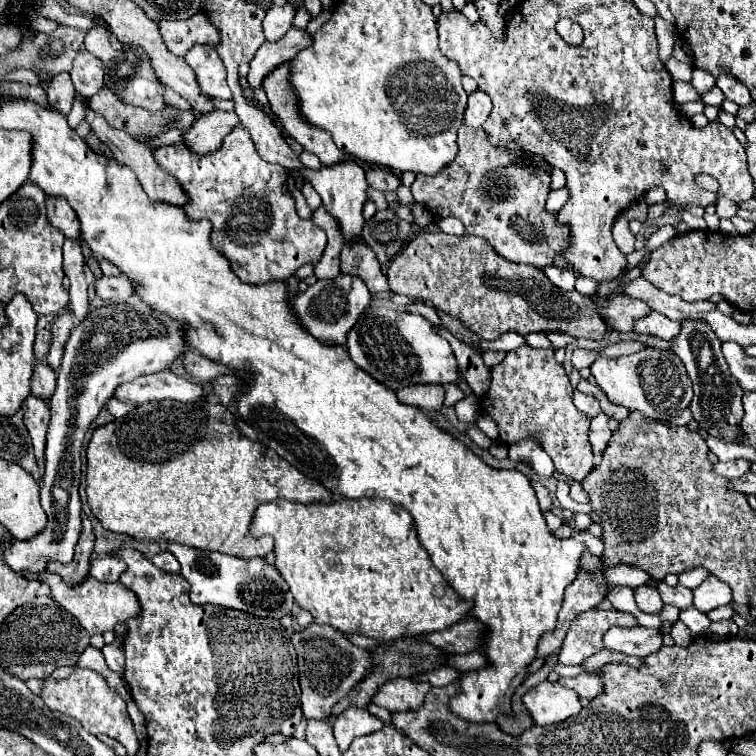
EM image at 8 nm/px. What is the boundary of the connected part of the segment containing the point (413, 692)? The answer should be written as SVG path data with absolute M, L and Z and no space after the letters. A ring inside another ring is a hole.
M398 678L394 682L384 684L376 698L374 704L390 710L390 712L398 712L398 710L416 710L424 696L430 692L432 684L430 682L416 682L414 678Z

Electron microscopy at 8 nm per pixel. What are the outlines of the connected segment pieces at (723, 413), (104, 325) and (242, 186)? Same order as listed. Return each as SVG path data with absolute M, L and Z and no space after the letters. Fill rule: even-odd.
M680 322L680 334L672 338L670 350L684 362L688 376L694 386L694 398L690 402L692 418L698 422L700 432L706 432L724 442L740 444L740 418L742 410L742 388L730 376L728 364L720 352L720 340L712 334L712 328L706 322Z
M142 302L108 304L92 310L84 322L72 328L72 334L64 346L62 366L58 370L58 386L50 398L50 428L46 442L44 480L40 490L40 504L46 510L48 526L42 534L30 540L14 540L14 546L2 544L2 556L6 564L16 572L44 572L46 558L54 558L62 564L72 562L74 546L80 534L80 450L84 446L86 432L104 404L112 398L114 388L122 382L132 382L138 376L164 370L170 362L178 360L186 350L184 334L178 322L170 316L150 310ZM68 354L74 356L78 372L68 372Z
M236 126L224 138L220 150L214 150L212 154L192 154L184 142L178 142L158 148L154 158L186 190L188 204L184 206L184 212L194 220L208 218L212 222L212 244L230 260L232 270L242 282L266 284L272 280L288 280L302 264L316 264L320 260L326 248L326 234L312 220L302 220L296 214L294 196L286 184L286 170L258 158L256 146L244 126Z

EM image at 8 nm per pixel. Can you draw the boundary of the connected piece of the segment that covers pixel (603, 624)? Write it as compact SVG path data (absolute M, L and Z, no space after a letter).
M586 610L570 626L558 662L564 666L578 666L584 658L594 654L594 644L602 644L602 636L612 626L636 626L634 616L616 610Z

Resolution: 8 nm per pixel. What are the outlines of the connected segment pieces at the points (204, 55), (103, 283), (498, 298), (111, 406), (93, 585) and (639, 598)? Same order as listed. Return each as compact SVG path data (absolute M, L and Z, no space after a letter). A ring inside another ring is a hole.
M194 46L184 56L188 66L194 70L200 90L210 98L232 100L230 88L226 84L226 68L212 46Z
M102 276L96 280L96 296L102 300L128 300L130 296L134 296L134 284L126 278L126 276Z
M420 232L390 262L388 282L394 294L430 302L484 340L496 340L508 330L520 334L554 330L592 340L602 340L608 332L608 326L588 296L576 290L562 292L548 282L542 270L500 258L492 246L478 236Z
M112 398L112 400L108 402L108 406L106 406L106 410L108 410L114 418L122 418L122 414L130 412L132 408L134 408L134 404L124 404L124 402L116 400L116 398Z
M44 574L42 582L46 582L52 590L52 598L64 606L90 634L104 634L104 632L114 632L114 628L128 618L134 618L140 612L140 602L132 590L122 586L120 582L116 584L104 584L98 582L96 578L88 576L84 584L78 588L70 588L58 574Z
M640 586L634 590L636 592L636 604L642 612L648 612L648 614L658 614L662 610L662 600L660 600L660 594L658 590L654 590L652 586Z

